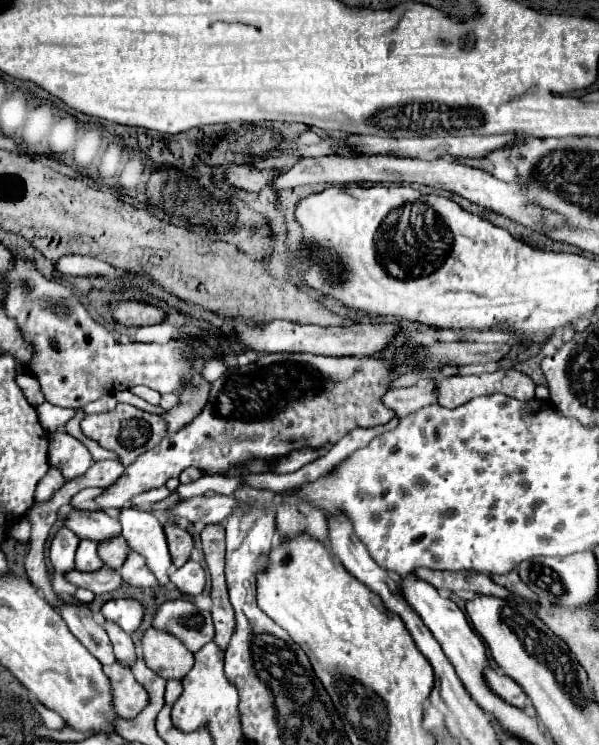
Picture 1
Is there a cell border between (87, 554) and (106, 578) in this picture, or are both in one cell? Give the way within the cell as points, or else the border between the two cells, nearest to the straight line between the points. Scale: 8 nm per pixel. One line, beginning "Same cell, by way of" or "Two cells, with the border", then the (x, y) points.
Two cells, with the border (75, 568), (77, 569), (77, 571), (80, 572), (93, 572), (102, 569), (104, 566)

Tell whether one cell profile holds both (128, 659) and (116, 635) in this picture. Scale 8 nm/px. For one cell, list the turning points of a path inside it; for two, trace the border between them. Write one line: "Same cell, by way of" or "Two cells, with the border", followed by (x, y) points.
Same cell, by way of (127, 646)

